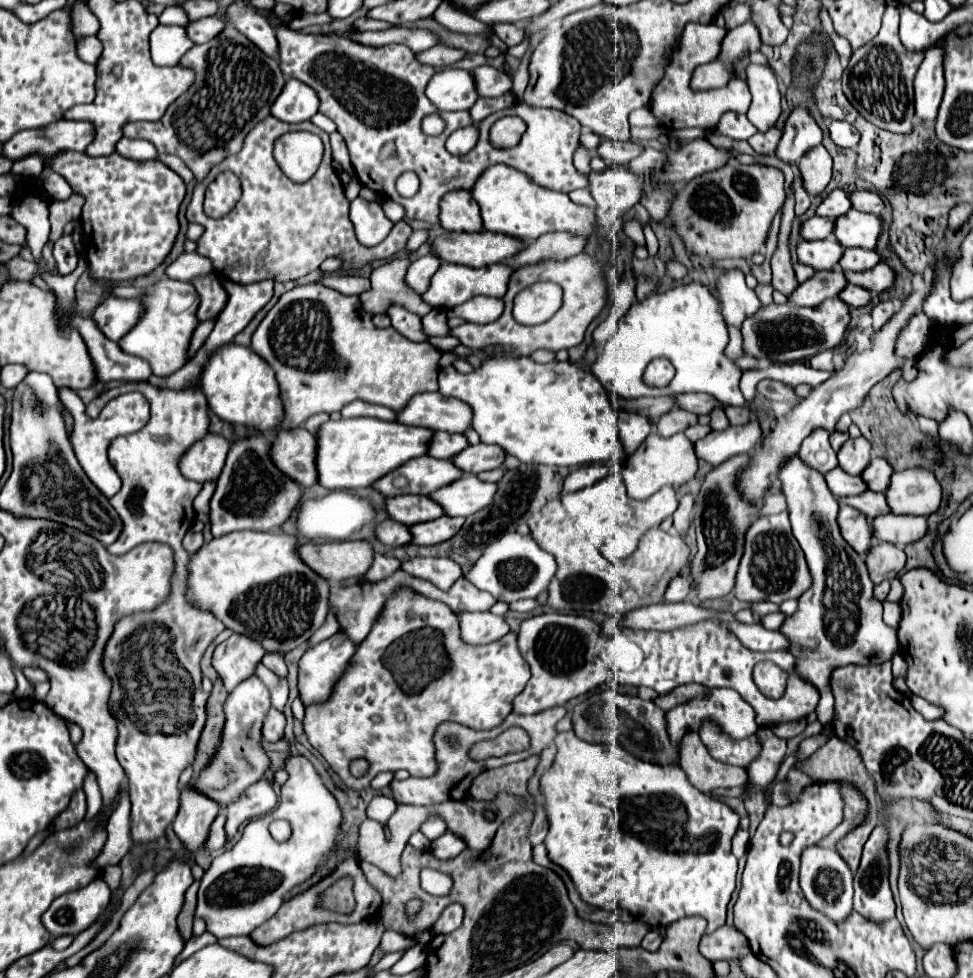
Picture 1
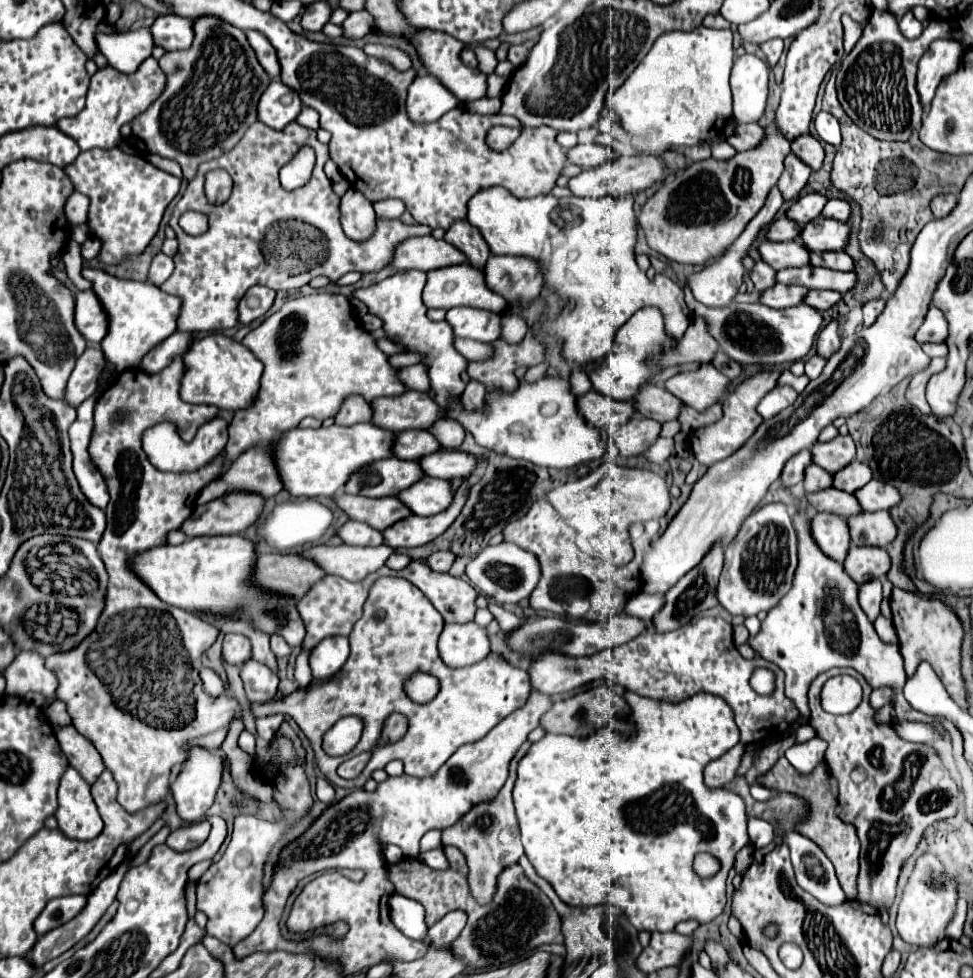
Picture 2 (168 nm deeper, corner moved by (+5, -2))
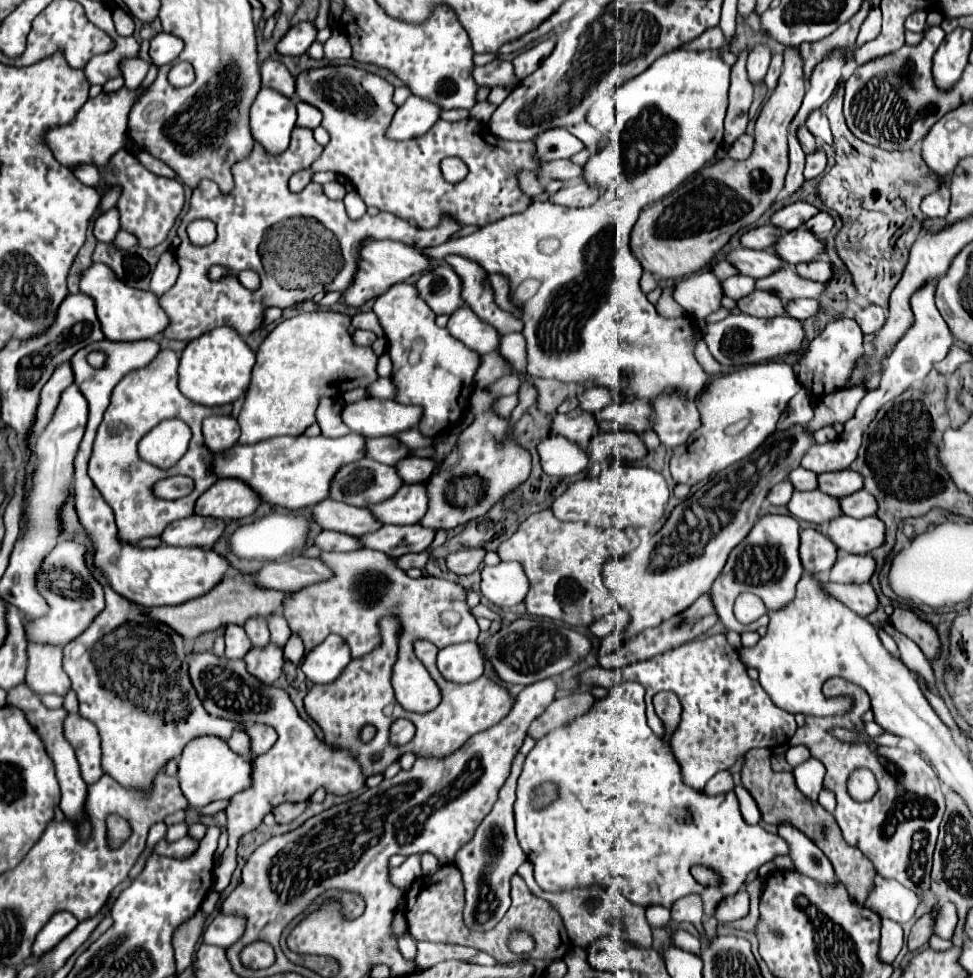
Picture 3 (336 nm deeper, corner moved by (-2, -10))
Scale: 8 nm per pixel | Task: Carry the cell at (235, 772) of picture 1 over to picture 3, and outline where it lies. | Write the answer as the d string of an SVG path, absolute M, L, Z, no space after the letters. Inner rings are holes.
M269 644L265 650L249 650L245 656L247 670L263 684L273 684L281 676L283 668L283 650L275 644Z

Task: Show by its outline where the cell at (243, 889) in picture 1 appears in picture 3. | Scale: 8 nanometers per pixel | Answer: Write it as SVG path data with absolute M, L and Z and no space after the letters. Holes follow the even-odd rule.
M219 912L217 918L205 930L203 942L213 946L229 948L245 934L245 916L239 914L223 914Z

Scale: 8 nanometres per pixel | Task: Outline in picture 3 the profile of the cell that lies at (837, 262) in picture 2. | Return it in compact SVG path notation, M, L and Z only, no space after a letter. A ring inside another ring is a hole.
M815 260L815 262L805 262L797 266L797 274L809 278L809 280L819 280L819 282L827 282L829 278L833 278L831 272L831 264L825 260Z

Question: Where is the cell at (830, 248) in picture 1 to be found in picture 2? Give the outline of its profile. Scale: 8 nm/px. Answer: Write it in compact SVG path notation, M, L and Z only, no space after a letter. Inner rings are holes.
M800 240L788 242L760 242L758 246L760 258L772 266L774 270L790 268L790 266L808 266L808 250L802 246Z

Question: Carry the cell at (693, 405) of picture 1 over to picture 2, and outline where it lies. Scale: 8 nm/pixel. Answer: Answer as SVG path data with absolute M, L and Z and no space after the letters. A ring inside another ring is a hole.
M644 384L644 386L640 386L638 394L634 396L636 414L646 416L646 418L654 418L658 422L674 420L680 412L680 406L682 406L682 402L678 398L674 398L662 386Z

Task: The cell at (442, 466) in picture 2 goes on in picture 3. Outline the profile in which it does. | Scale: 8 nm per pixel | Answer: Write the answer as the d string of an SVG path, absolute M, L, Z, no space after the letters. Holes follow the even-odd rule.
M405 458L405 462L401 462L401 466L397 468L403 482L413 484L413 482L427 482L433 472L437 470L437 462L431 458Z

